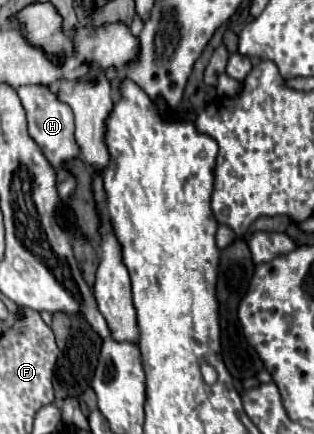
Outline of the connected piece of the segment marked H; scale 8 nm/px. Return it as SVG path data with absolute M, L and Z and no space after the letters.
M23 85L17 89L17 95L25 107L27 123L29 123L29 135L35 139L35 143L41 147L45 157L53 163L55 169L63 167L65 159L77 157L79 147L73 137L73 111L69 105L61 103L53 91L45 85Z

